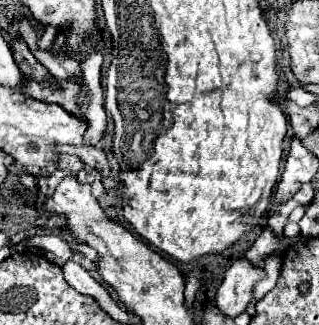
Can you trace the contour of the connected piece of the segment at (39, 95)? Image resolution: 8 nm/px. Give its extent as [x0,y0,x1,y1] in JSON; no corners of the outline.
[23,51,107,145]

